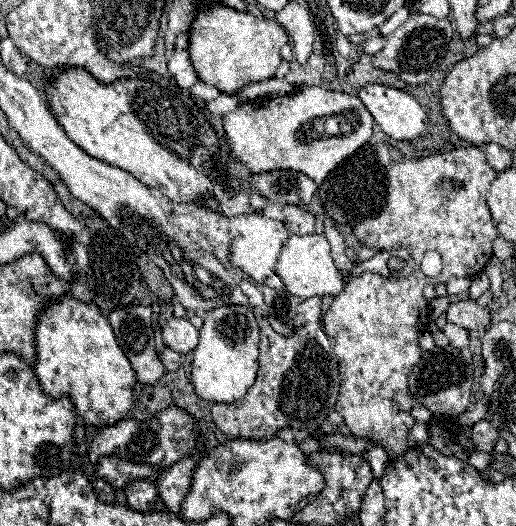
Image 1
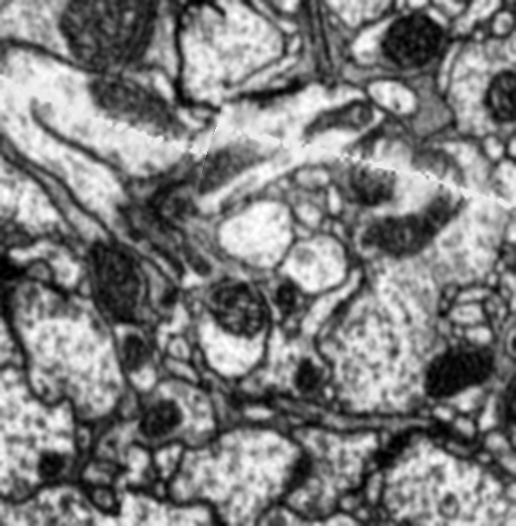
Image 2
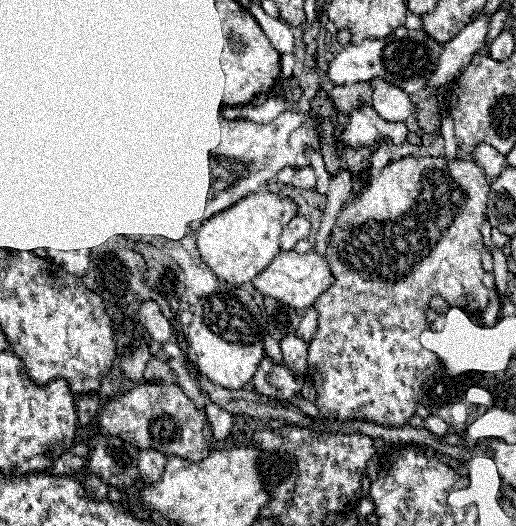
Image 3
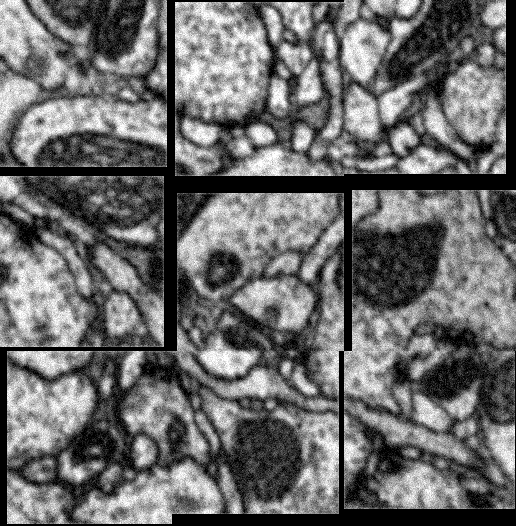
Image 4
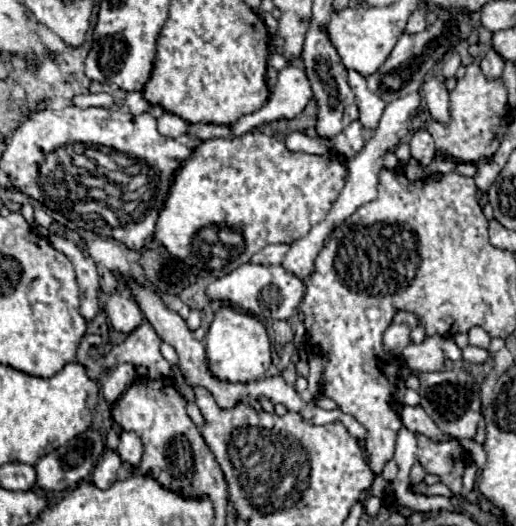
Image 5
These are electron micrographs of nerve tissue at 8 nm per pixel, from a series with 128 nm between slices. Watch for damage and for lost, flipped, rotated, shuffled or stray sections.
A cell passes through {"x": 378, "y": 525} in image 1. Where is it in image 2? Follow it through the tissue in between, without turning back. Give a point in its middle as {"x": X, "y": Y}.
{"x": 374, "y": 484}

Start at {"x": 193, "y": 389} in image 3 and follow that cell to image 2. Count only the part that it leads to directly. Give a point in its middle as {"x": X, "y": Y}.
{"x": 179, "y": 348}

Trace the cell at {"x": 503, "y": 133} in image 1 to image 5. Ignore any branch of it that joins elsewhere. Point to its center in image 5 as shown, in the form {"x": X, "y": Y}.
{"x": 480, "y": 115}

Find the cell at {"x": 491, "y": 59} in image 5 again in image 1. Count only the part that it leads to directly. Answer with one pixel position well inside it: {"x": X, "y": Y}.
{"x": 505, "y": 25}

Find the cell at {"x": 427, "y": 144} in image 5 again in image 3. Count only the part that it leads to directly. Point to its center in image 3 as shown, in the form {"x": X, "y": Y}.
{"x": 367, "y": 127}

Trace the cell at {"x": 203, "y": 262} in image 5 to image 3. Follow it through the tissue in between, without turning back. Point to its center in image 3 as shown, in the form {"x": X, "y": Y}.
{"x": 240, "y": 242}

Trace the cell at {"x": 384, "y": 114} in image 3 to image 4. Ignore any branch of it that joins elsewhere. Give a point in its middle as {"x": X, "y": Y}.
{"x": 360, "y": 47}

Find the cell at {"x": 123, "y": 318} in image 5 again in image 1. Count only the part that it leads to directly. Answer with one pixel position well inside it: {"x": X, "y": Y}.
{"x": 178, "y": 333}

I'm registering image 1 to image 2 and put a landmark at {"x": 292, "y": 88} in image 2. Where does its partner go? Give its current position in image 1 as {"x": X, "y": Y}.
{"x": 291, "y": 96}

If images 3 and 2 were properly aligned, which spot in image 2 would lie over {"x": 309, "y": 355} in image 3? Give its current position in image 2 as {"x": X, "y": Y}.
{"x": 318, "y": 344}

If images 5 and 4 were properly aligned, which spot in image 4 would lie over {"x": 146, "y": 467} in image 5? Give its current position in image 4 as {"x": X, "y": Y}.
{"x": 152, "y": 465}

